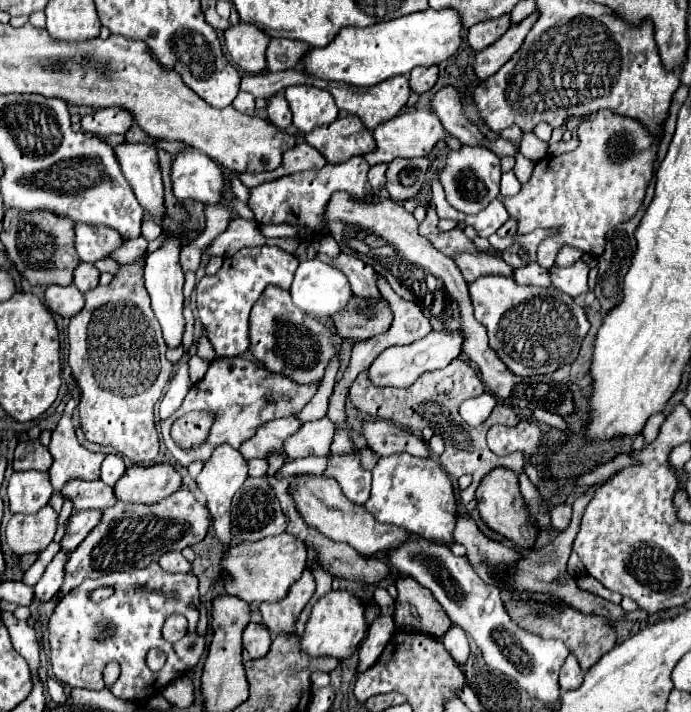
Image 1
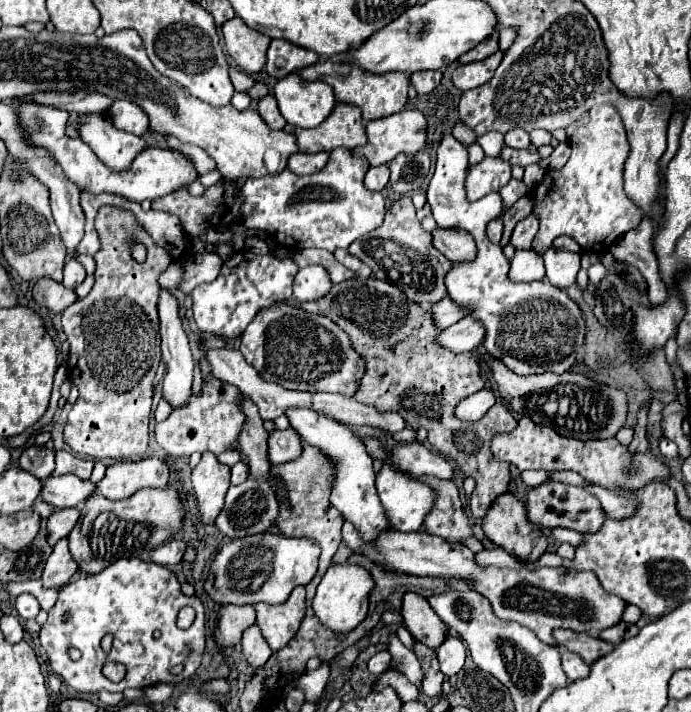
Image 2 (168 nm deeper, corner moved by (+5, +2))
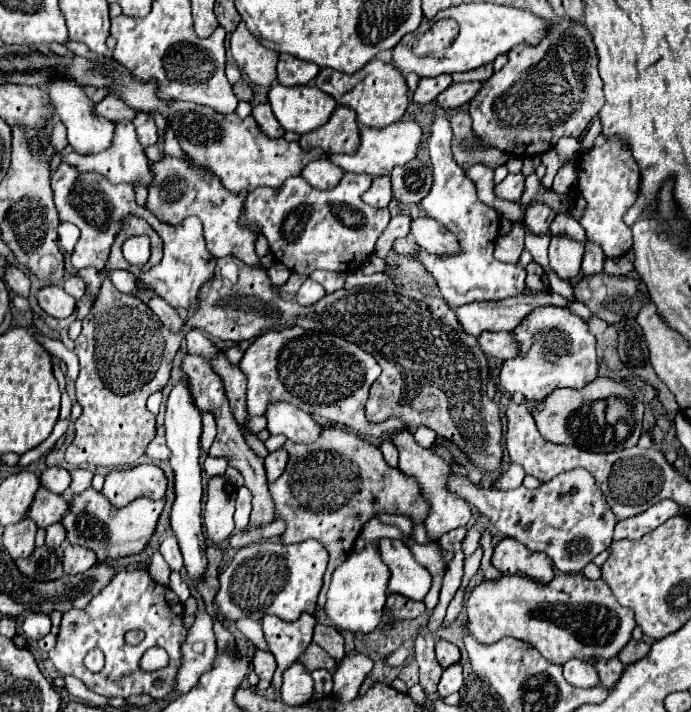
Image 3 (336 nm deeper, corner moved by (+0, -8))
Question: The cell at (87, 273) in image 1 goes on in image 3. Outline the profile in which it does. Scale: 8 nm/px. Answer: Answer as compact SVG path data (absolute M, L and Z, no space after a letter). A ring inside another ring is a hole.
M70 276L70 278L66 278L66 282L64 282L64 290L66 290L70 296L74 296L76 300L80 300L80 298L84 296L84 292L86 292L86 284L84 284L84 280L82 280L80 276Z

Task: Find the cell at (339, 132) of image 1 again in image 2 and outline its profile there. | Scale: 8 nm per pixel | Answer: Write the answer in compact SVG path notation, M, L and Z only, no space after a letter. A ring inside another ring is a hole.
M335 104L333 114L321 122L317 128L297 128L295 130L297 146L301 152L331 152L339 146L359 148L367 142L365 126L361 122L361 110L353 104Z

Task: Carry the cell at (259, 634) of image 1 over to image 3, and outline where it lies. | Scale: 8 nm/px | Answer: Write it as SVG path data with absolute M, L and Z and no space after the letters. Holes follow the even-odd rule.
M256 648L254 652L254 658L252 658L252 664L254 664L254 672L262 678L262 680L272 680L272 674L276 670L276 662L274 662L274 654L268 652L268 650L260 650Z

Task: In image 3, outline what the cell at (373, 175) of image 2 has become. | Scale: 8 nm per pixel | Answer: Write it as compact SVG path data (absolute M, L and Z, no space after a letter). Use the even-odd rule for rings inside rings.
M378 176L374 178L370 190L362 196L362 200L374 208L386 208L392 200L392 188L390 188L390 176Z

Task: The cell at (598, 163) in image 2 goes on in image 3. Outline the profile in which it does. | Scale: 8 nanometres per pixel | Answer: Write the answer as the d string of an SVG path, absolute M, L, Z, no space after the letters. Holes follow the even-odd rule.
M608 136L602 146L594 146L578 158L578 192L586 200L578 222L584 226L588 240L604 250L606 258L620 258L632 248L632 230L624 224L624 216L638 198L638 178L640 168L620 136Z

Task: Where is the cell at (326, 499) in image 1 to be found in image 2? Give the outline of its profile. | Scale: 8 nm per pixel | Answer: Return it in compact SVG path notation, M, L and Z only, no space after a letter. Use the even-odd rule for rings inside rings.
M345 522L343 540L351 548L361 548L369 560L391 566L397 572L429 578L459 578L469 582L475 592L491 602L493 614L497 614L497 618L519 622L521 626L533 630L537 638L541 642L547 642L549 646L559 646L553 638L553 630L557 628L569 628L573 632L585 632L593 638L599 638L601 630L615 626L615 622L621 622L623 610L627 606L625 600L621 600L619 596L605 592L593 572L581 572L565 566L543 566L533 570L481 566L467 546L459 542L447 542L439 536L425 532L405 534L389 528L385 530L385 534L381 534L375 546L369 546L359 538L357 528L351 522Z

